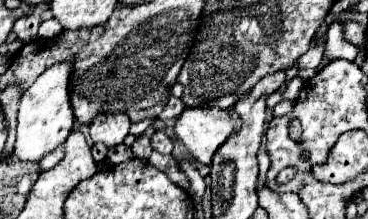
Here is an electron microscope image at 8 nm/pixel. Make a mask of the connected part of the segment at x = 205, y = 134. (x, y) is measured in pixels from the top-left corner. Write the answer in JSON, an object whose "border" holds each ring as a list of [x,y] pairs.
{"border":[[[186,107],[176,119],[174,133],[178,141],[190,151],[194,161],[210,163],[214,151],[240,127],[238,115],[222,111],[218,107],[210,109],[190,109]]]}

